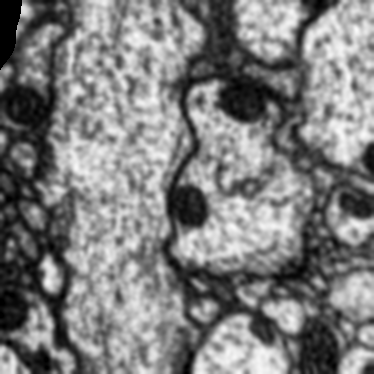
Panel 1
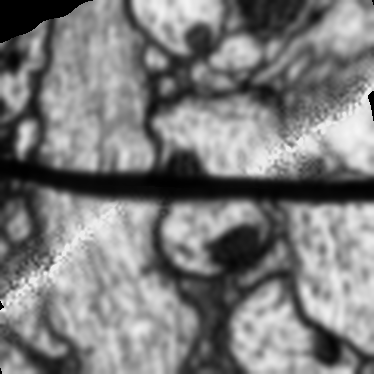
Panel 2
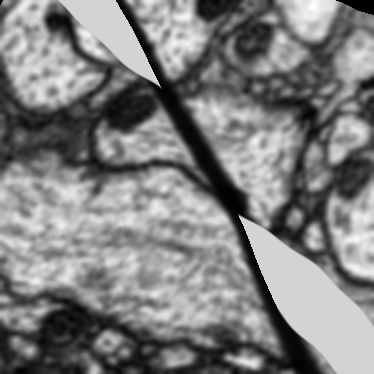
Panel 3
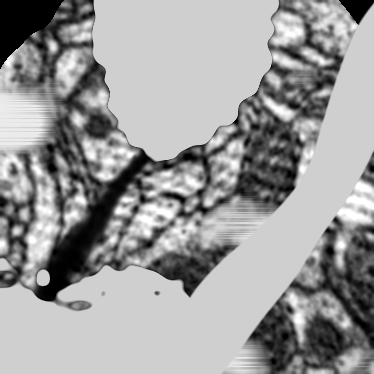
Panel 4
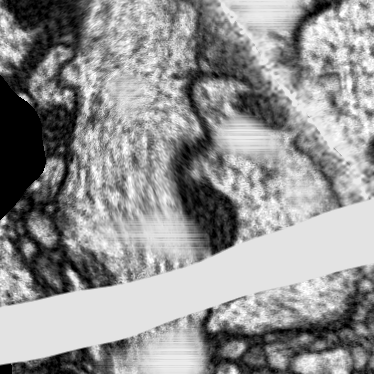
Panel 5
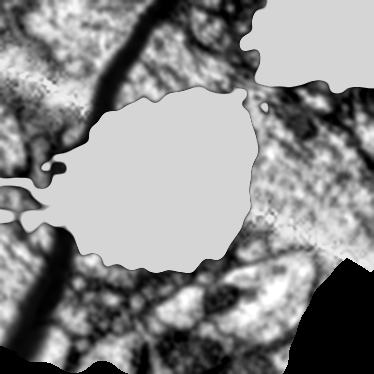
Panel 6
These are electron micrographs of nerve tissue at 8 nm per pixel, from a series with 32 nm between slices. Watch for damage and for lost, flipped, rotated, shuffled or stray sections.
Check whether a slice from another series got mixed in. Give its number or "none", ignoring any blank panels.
4

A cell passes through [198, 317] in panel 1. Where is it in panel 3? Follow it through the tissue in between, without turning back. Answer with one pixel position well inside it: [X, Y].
[314, 237]

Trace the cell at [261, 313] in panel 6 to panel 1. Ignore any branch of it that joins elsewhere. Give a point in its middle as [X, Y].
[249, 361]

